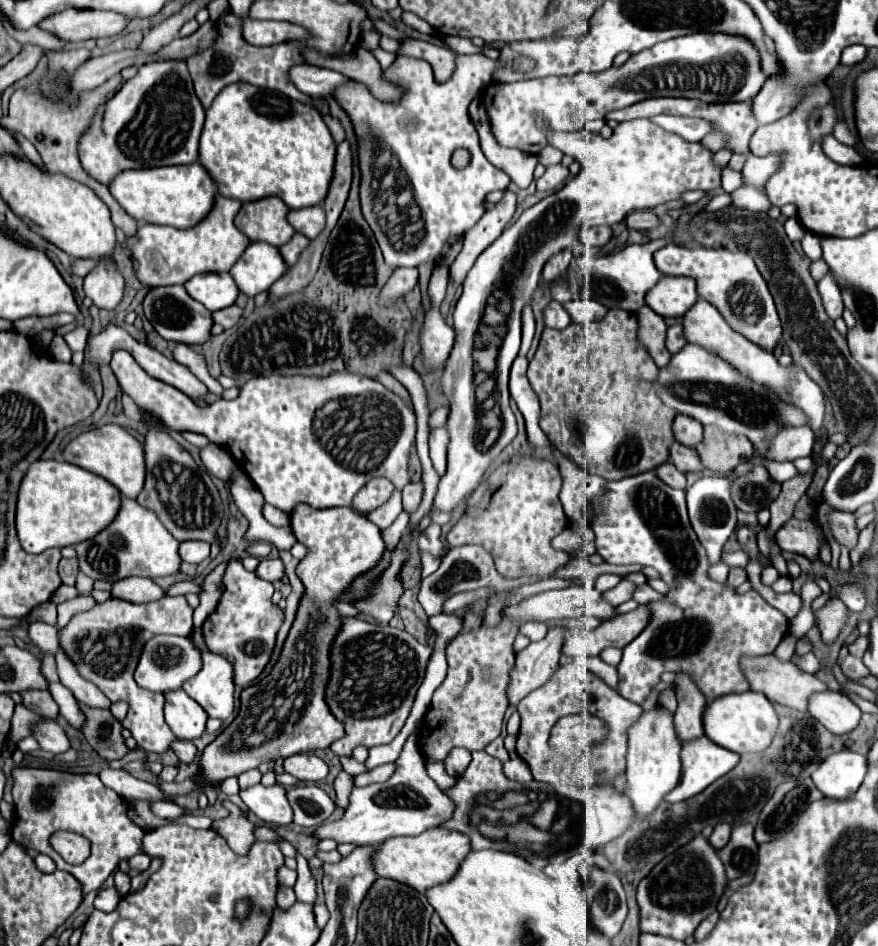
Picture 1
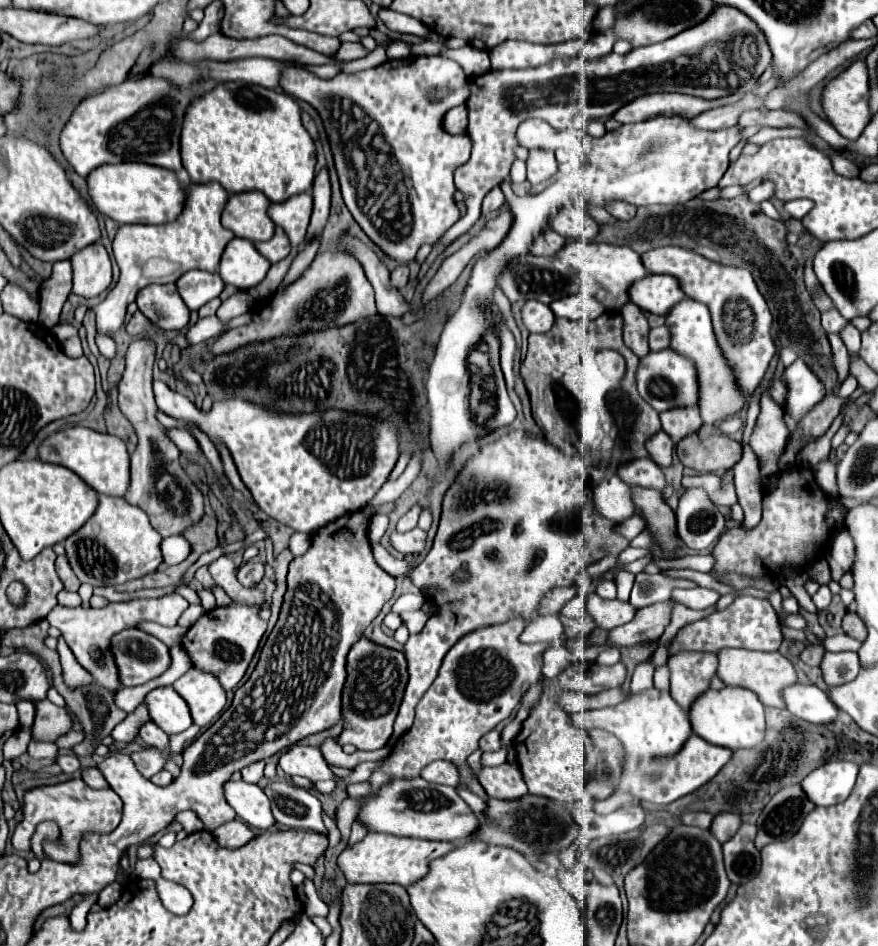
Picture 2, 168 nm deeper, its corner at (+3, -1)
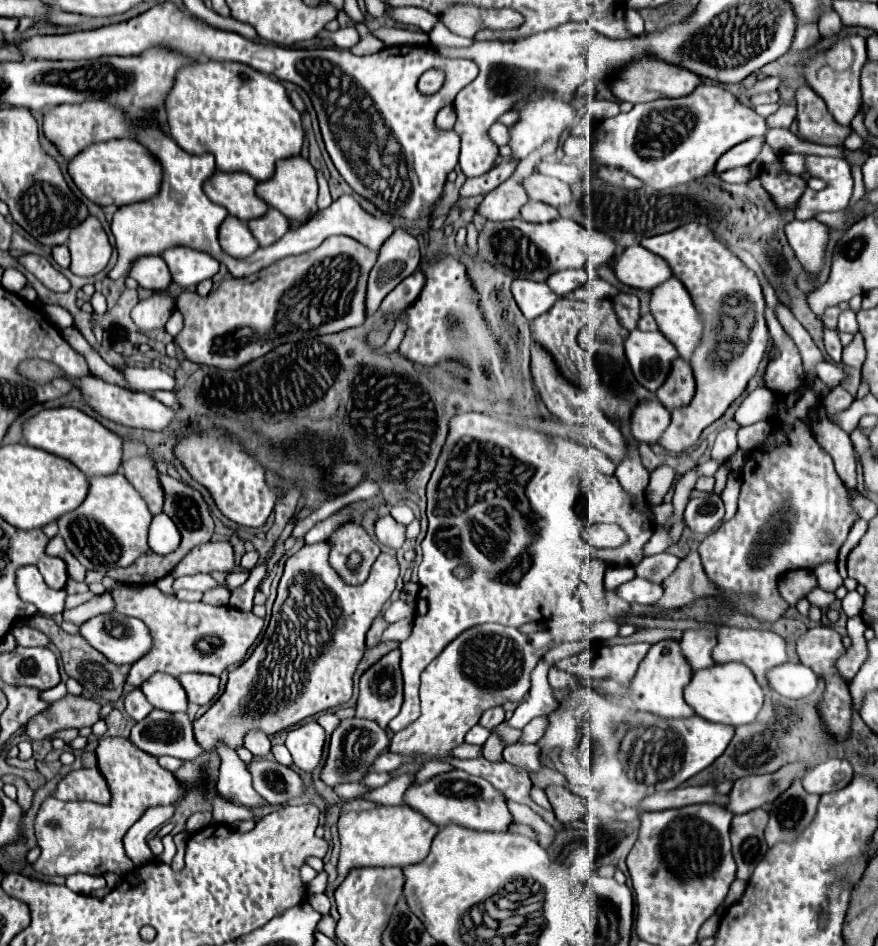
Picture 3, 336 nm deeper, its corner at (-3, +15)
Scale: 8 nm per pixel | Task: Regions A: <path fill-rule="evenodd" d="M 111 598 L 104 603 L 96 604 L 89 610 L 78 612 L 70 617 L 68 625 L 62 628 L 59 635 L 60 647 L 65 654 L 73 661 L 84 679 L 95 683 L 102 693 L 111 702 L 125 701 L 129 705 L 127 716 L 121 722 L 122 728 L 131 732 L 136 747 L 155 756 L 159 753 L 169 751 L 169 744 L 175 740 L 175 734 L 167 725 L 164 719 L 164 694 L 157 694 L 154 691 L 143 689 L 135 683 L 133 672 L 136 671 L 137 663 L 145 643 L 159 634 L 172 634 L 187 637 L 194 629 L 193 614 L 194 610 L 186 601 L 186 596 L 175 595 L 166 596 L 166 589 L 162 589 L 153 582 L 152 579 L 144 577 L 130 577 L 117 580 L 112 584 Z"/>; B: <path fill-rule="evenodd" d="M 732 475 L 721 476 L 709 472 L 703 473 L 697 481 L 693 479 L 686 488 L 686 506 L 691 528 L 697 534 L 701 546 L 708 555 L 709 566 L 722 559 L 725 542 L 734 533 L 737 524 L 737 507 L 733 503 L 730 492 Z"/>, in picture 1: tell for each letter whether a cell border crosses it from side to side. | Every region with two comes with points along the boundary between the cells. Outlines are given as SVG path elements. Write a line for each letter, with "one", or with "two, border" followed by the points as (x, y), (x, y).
A: two, border (112, 597), (123, 598), (135, 603), (148, 602), (165, 597)
B: one

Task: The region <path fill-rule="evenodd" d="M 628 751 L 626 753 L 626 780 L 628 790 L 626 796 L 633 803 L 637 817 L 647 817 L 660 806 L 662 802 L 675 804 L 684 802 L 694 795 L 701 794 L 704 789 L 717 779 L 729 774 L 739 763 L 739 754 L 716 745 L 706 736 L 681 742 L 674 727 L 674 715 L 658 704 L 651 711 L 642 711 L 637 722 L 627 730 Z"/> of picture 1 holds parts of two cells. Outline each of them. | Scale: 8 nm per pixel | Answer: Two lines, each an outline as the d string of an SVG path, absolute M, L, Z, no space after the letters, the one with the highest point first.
M658 704L651 711L642 711L637 722L627 730L626 796L633 803L637 817L647 817L664 802L665 795L679 784L682 771L682 742L674 727L674 715Z
M706 736L682 742L680 754L682 771L679 784L669 791L668 795L665 795L664 802L675 804L693 798L694 795L701 794L711 783L716 782L723 775L729 774L729 771L732 771L739 763L739 757L739 754L737 755L734 751L729 751L729 749L716 745Z

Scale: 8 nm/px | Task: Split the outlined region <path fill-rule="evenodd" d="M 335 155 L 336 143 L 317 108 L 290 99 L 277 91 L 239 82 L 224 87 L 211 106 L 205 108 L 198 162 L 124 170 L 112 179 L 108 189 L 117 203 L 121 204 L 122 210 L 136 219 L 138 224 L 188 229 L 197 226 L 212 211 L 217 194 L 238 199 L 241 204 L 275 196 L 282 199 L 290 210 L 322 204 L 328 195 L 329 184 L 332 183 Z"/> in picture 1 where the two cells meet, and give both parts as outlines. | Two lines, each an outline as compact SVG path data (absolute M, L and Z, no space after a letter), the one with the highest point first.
M233 83L224 87L211 106L205 108L198 163L213 179L218 195L238 199L241 204L269 196L282 199L290 210L322 204L332 183L335 155L336 143L317 108L277 91L250 83Z
M201 163L161 166L144 170L124 170L112 179L109 192L122 210L136 219L138 224L172 226L188 229L197 226L212 211L217 196L217 186Z

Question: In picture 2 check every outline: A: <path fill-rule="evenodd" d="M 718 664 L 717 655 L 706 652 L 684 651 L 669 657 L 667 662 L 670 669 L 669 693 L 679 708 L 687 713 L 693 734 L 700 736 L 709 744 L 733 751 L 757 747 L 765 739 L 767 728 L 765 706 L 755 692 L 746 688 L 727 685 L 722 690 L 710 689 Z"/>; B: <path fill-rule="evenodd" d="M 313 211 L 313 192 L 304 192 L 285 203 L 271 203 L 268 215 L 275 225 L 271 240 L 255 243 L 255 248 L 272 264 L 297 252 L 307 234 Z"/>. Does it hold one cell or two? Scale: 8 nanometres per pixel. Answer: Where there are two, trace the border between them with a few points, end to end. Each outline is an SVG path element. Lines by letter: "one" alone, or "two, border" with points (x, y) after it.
A: two, border (709, 689), (706, 689), (692, 703), (687, 712)
B: two, border (275, 227), (280, 227), (286, 233), (293, 251)

